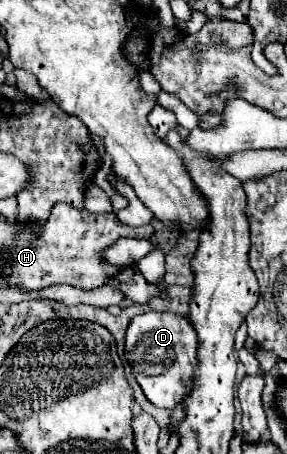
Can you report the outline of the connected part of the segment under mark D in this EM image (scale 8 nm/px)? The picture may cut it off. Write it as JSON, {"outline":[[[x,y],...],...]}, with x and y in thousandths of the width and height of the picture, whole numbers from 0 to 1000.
{"outline":[[[505,687],[470,696],[443,722],[436,784],[498,855],[512,881],[547,899],[610,899],[666,863],[679,841],[686,793],[686,736],[672,714],[610,687]]]}

